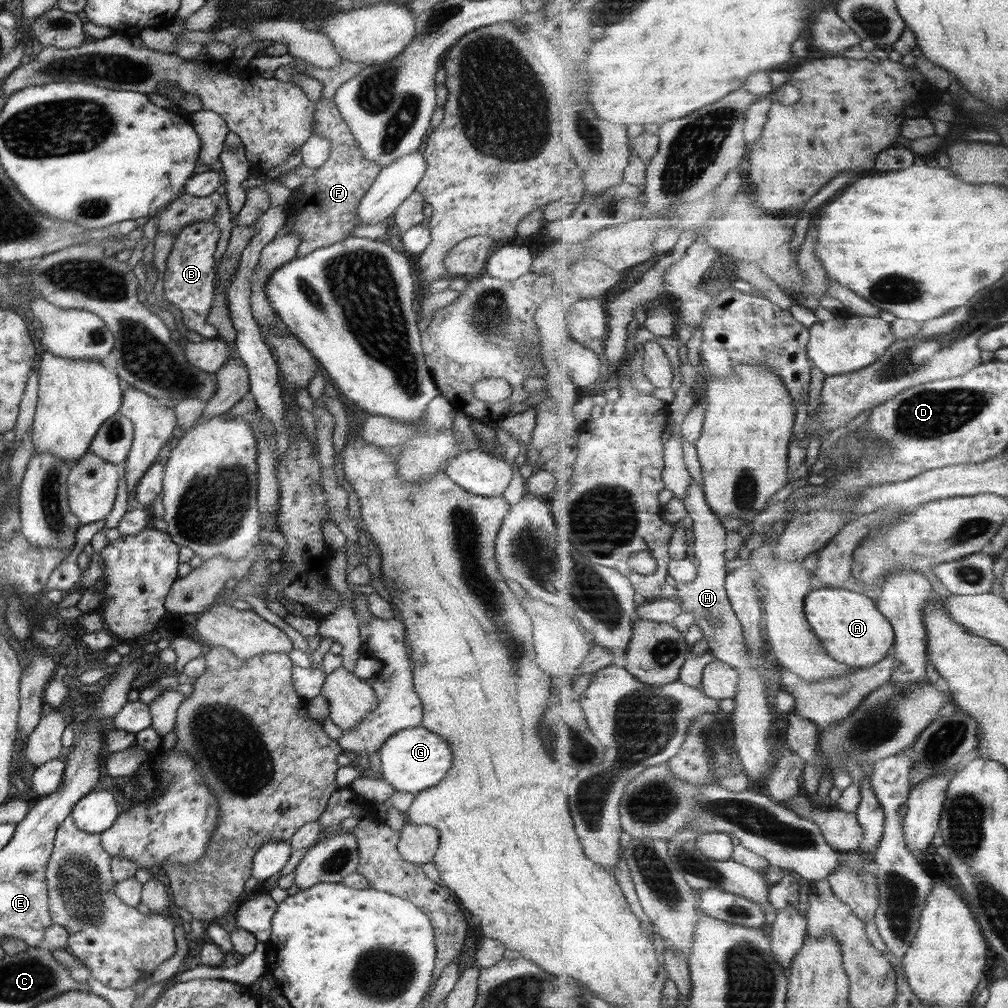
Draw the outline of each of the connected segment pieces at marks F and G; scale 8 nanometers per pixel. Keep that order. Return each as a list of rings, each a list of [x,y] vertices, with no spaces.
[[[322,98],[314,103],[313,121],[313,133],[330,140],[330,155],[313,175],[305,177],[305,181],[300,185],[298,198],[286,204],[286,212],[294,220],[288,224],[288,232],[285,235],[295,233],[300,238],[295,254],[297,258],[350,236],[348,232],[359,225],[356,215],[361,197],[381,169],[378,164],[362,157],[362,150],[358,149],[348,126],[343,122],[332,101]]]
[[[419,725],[398,730],[386,738],[379,747],[382,779],[394,790],[419,793],[435,786],[450,767],[450,750],[447,743],[436,734]]]

